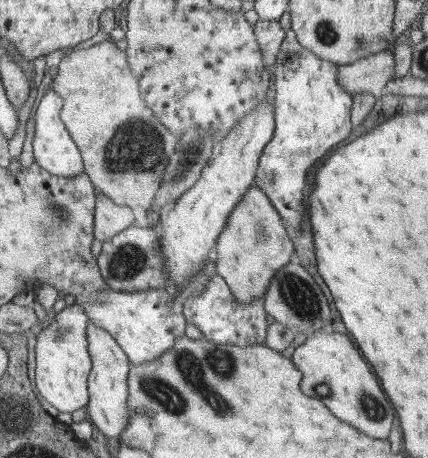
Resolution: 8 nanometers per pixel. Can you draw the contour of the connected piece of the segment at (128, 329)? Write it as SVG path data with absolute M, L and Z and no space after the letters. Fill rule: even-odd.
M164 287L159 289L149 289L149 291L116 291L109 288L109 291L101 291L97 303L83 304L87 312L89 321L107 332L113 334L113 339L124 349L127 357L134 365L144 364L158 360L165 352L168 352L177 341L177 338L185 335L188 320L184 312L184 299L177 288Z

